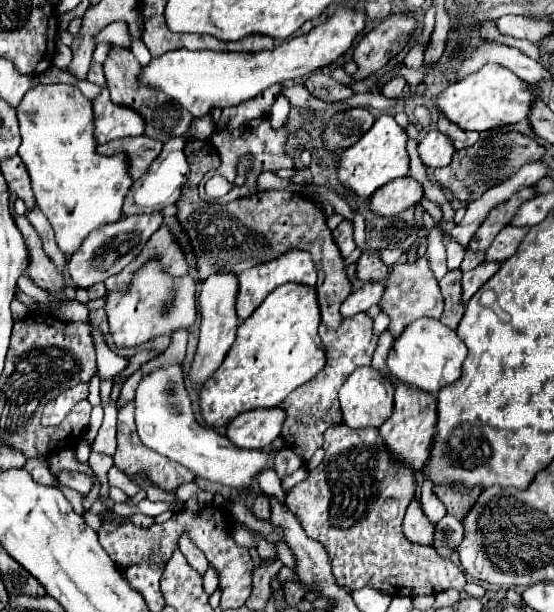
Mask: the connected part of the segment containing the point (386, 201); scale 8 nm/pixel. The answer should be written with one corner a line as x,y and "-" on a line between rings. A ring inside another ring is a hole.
402,177
402,179
394,179
390,183
386,183
384,187
376,189
370,197
370,211
380,215
380,217
388,217
388,215
398,215
404,209
416,205
422,199
424,191
422,185
412,179
412,177

